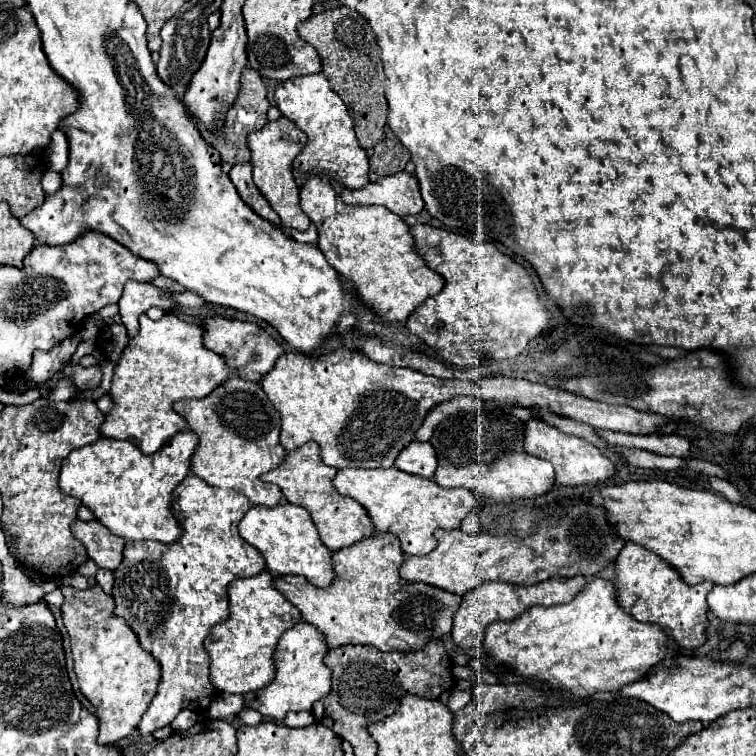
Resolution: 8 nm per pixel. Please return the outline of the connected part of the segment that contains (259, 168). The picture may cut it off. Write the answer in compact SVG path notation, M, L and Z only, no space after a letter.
M278 118L274 122L268 122L262 130L252 132L252 136L248 136L248 150L252 154L250 164L252 164L254 184L258 186L262 196L268 200L268 204L274 208L274 212L280 216L282 226L288 230L290 228L306 230L310 226L310 218L300 208L298 186L292 176L292 160L300 154L304 144L306 144L304 132L300 132L286 118Z

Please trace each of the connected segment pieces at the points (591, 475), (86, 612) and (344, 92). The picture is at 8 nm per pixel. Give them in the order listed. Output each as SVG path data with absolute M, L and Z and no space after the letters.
M530 418L524 422L524 450L536 458L544 458L552 462L554 472L556 472L556 482L562 486L598 484L598 482L606 482L614 474L614 464L594 444L578 436L562 434L560 430L536 418Z
M96 584L88 590L78 590L74 586L60 586L64 602L60 606L64 626L70 634L70 648L74 658L74 672L80 684L80 692L98 710L98 742L116 744L124 736L136 730L148 708L156 688L160 684L160 666L156 660L142 650L136 634L122 618L112 614L114 600L104 594Z
M340 6L332 10L324 10L322 14L310 16L308 20L298 24L298 34L304 42L316 48L322 60L322 72L328 78L332 90L344 100L350 110L350 116L356 124L358 144L368 150L372 148L384 132L388 102L384 98L384 74L378 58L378 44L374 32L366 18L352 8Z

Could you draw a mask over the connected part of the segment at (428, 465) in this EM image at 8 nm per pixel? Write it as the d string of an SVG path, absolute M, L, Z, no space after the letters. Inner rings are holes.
M412 442L408 444L408 448L404 448L404 452L400 452L394 466L402 472L432 480L436 466L438 466L436 452L430 442Z

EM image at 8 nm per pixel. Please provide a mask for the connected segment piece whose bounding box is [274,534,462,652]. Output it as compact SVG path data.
M382 534L376 538L360 540L344 550L338 550L332 554L336 580L328 588L316 588L306 582L304 576L276 576L274 588L292 602L300 614L302 620L308 624L314 624L322 636L326 638L328 648L338 648L346 644L370 644L382 652L412 652L420 650L426 642L436 638L436 624L438 624L438 638L450 632L452 628L452 614L458 610L462 598L454 596L446 590L432 588L428 584L406 584L406 580L400 578L398 568L404 562L404 554L400 550L400 542L392 534Z

